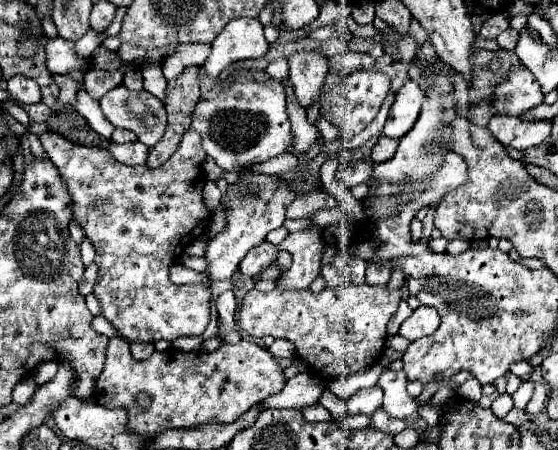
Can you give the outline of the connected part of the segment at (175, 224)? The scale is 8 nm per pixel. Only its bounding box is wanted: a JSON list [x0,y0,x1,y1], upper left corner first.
[39,130,211,344]

